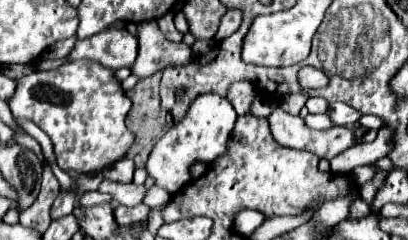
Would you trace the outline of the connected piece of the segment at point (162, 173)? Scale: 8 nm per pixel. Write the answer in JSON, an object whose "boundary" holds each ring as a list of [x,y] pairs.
{"boundary":[[[218,94],[198,96],[194,100],[194,104],[190,106],[186,118],[180,124],[172,126],[162,136],[162,140],[156,142],[152,154],[146,162],[148,176],[156,178],[156,184],[166,188],[168,192],[176,192],[182,184],[188,184],[192,180],[192,174],[190,174],[192,164],[196,164],[196,162],[210,164],[228,152],[228,140],[232,136],[236,118],[238,116],[226,98],[222,98]]]}

